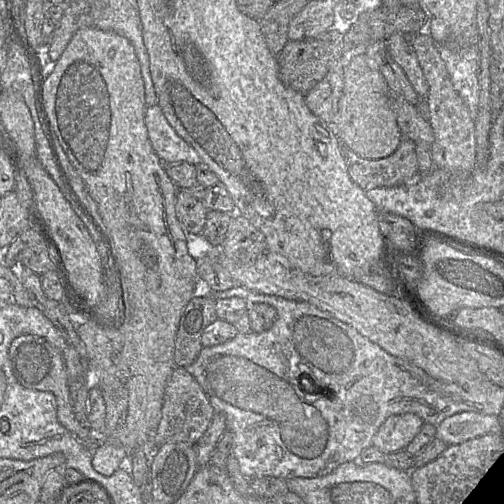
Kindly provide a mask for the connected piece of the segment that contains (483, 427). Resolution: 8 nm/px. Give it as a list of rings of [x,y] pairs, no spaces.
[[[462,411],[445,418],[436,427],[435,437],[449,446],[483,435],[502,438],[498,417],[474,411]]]

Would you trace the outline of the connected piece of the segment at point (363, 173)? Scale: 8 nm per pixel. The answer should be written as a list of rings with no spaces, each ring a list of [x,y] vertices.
[[[403,136],[394,153],[382,159],[361,158],[342,144],[340,151],[349,177],[364,191],[404,185],[418,175],[416,143]]]

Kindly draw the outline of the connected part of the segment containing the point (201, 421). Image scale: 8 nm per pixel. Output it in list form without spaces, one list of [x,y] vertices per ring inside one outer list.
[[[176,367],[166,385],[162,416],[153,438],[156,449],[168,443],[195,445],[209,427],[214,409],[198,382],[185,368]]]

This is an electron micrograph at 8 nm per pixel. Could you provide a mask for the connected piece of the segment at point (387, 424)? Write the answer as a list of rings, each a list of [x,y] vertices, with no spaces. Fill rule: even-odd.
[[[414,413],[389,416],[372,438],[372,445],[384,454],[403,451],[419,433],[423,423]]]

